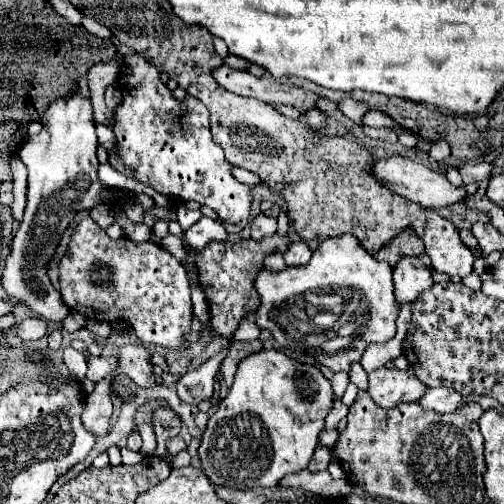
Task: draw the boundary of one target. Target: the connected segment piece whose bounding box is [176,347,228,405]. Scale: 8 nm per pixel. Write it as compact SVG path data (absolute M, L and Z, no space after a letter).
M228 347L220 349L212 359L202 363L198 369L184 373L176 383L178 397L192 405L198 405L204 399L210 399L214 391L214 377L226 355L228 355Z

